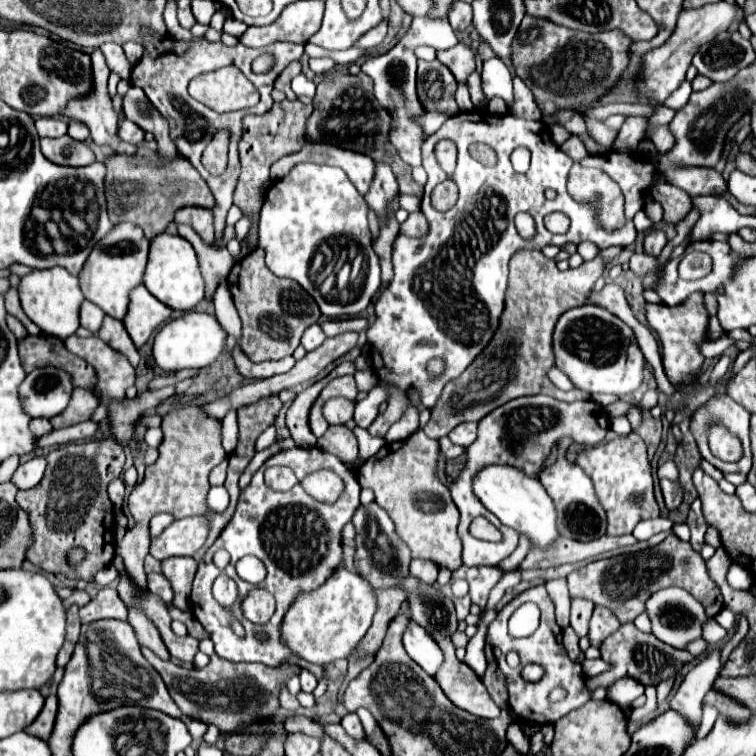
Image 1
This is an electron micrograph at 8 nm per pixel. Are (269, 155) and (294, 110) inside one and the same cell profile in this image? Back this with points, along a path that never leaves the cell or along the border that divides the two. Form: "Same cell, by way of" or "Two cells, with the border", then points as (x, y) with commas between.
Same cell, by way of (285, 133)

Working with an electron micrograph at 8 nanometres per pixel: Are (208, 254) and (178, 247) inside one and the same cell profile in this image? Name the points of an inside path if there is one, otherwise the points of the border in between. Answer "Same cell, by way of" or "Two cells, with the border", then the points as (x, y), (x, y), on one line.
Two cells, with the border (175, 232), (184, 237), (186, 241), (189, 241), (196, 250), (200, 271), (205, 281), (205, 296), (207, 298)

